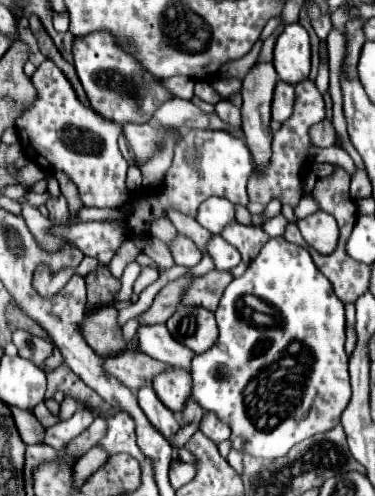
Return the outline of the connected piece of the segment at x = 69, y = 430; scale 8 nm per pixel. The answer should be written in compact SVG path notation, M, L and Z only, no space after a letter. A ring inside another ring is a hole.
M78 409L70 419L60 421L60 423L56 423L54 427L48 427L44 441L46 441L48 445L52 445L52 447L60 453L60 451L66 447L66 443L68 443L70 439L74 439L76 435L80 435L92 421L94 421L94 417L92 417L90 411Z

